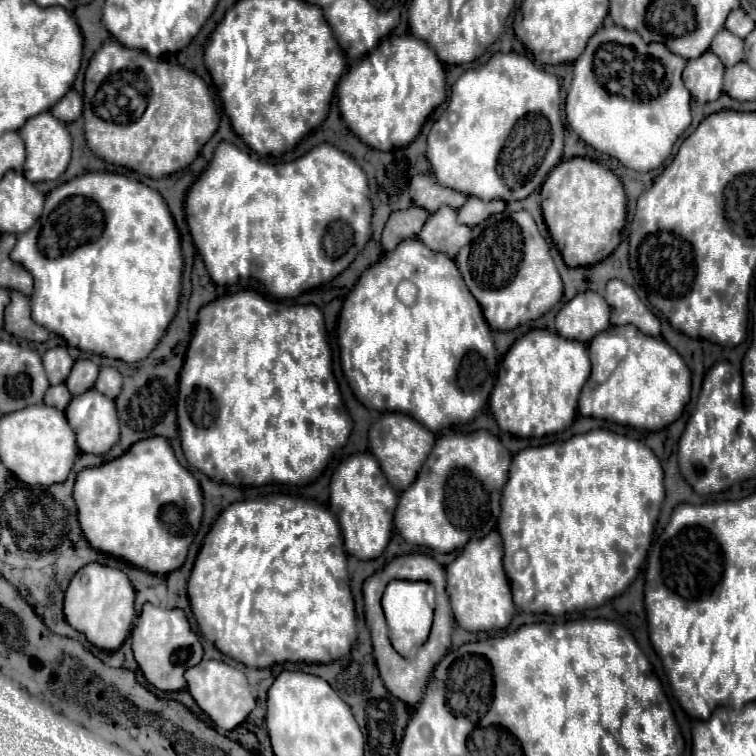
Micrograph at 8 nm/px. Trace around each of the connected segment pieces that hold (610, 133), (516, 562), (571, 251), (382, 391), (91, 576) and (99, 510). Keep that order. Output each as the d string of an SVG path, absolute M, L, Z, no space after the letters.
M602 26L590 40L582 56L574 62L574 80L566 96L566 118L570 128L592 148L620 160L636 172L650 172L672 154L674 142L690 126L690 102L682 84L686 60L674 56L664 44L644 44L638 32L618 26Z
M590 430L586 434L576 434L566 442L560 444L548 444L548 446L538 446L538 448L526 448L518 454L514 454L512 464L510 464L510 474L508 482L504 484L502 490L502 500L500 500L500 518L498 518L498 532L504 540L504 570L510 580L513 602L519 611L527 613L544 613L552 616L562 616L566 613L580 612L588 608L598 608L606 600L614 598L616 592L622 594L624 588L634 580L634 576L644 565L647 557L654 524L660 514L660 506L664 500L664 484L662 484L662 466L654 452L646 448L640 440L632 440L620 434L614 434L610 430Z
M588 158L560 162L542 184L540 196L546 226L566 266L596 264L620 244L620 230L626 224L626 194L618 176L608 168Z
M418 238L412 240L404 240L402 244L398 244L396 250L392 250L390 254L386 254L380 262L372 264L370 268L366 268L358 282L354 284L354 288L350 290L350 294L344 300L342 312L340 312L340 320L338 320L338 342L340 342L340 350L342 350L342 370L344 376L354 392L354 396L370 410L378 410L378 412L406 412L410 416L414 416L414 420L418 420L422 426L426 426L432 432L440 432L448 426L454 424L466 424L470 422L488 402L488 394L492 392L494 380L496 380L496 348L492 342L492 330L486 324L482 310L478 306L478 302L474 300L474 296L470 294L470 290L466 288L458 266L454 264L452 258L442 256L440 252L430 252L430 248L426 248Z
M86 564L74 574L66 588L64 614L68 624L84 632L90 644L102 650L118 650L126 640L136 618L134 588L122 570L102 564Z
M160 436L140 440L124 456L112 462L82 470L74 484L74 500L78 506L82 534L92 548L124 558L126 562L152 574L168 574L184 564L188 546L192 544L202 520L200 486L196 478L178 464L170 444Z

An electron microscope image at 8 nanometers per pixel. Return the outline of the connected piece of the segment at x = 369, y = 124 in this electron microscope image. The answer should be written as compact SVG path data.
M388 36L380 42L376 50L366 54L358 64L354 64L338 84L338 106L346 126L360 136L364 144L376 150L392 150L408 146L420 132L426 118L440 106L446 98L446 78L444 68L436 52L414 36Z

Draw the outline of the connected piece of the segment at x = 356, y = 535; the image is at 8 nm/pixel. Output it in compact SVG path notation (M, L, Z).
M354 454L340 462L330 480L330 512L340 524L348 554L360 560L372 560L384 552L392 536L392 516L396 502L396 490L388 484L378 460L372 454Z

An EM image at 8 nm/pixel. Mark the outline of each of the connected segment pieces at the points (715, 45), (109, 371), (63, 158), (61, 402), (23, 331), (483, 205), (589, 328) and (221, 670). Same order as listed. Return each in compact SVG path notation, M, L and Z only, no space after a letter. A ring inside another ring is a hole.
M720 30L710 46L710 50L722 60L722 64L728 68L728 66L734 66L738 62L744 60L744 42L742 38L734 36L730 30Z
M112 366L100 368L100 376L94 384L94 388L98 392L102 392L104 396L110 396L110 398L116 398L120 392L120 386L122 386L122 376L116 368L112 368Z
M42 112L42 114L30 118L20 128L20 138L26 144L24 176L30 182L56 180L58 176L62 176L62 172L66 170L66 166L70 162L70 154L72 154L72 138L70 138L70 132L68 132L66 124L62 124L62 120L50 116L50 112Z
M58 384L58 386L50 386L46 396L44 396L44 404L46 406L52 406L52 408L58 408L58 410L64 410L66 404L70 402L72 394L68 392L68 388L64 384Z
M12 290L12 302L6 306L6 316L4 316L4 330L30 340L30 342L46 342L48 330L38 326L32 316L30 316L30 300L22 292Z
M468 198L468 202L458 210L458 222L466 226L476 226L484 222L488 216L502 212L506 206L504 200L478 200L478 198Z
M586 290L562 306L556 314L556 330L560 336L586 344L610 326L608 316L610 310L606 308L606 300L600 294Z
M202 660L200 664L186 670L186 682L188 682L188 692L192 694L196 704L210 716L210 720L216 726L220 726L224 730L232 730L238 724L242 724L256 706L256 702L250 694L246 674L234 666L224 664L224 662Z

